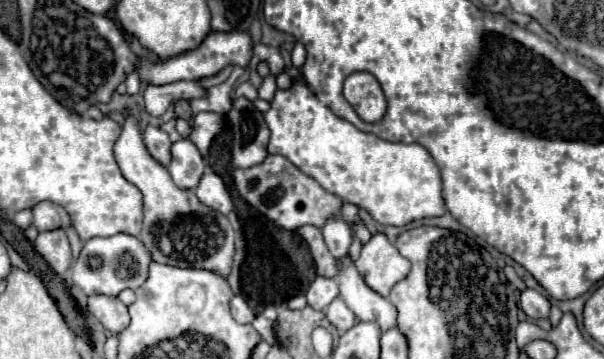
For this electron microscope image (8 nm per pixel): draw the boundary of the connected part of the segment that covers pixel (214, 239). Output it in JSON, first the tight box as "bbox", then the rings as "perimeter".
{"bbox":[114,113,234,277],"perimeter":[[[132,113],[124,115],[122,133],[114,143],[114,157],[122,175],[136,185],[144,197],[144,221],[138,237],[150,251],[152,261],[174,267],[210,269],[228,277],[234,257],[234,229],[228,217],[202,205],[192,189],[180,189],[174,185],[168,169],[148,153],[138,121]]]}

